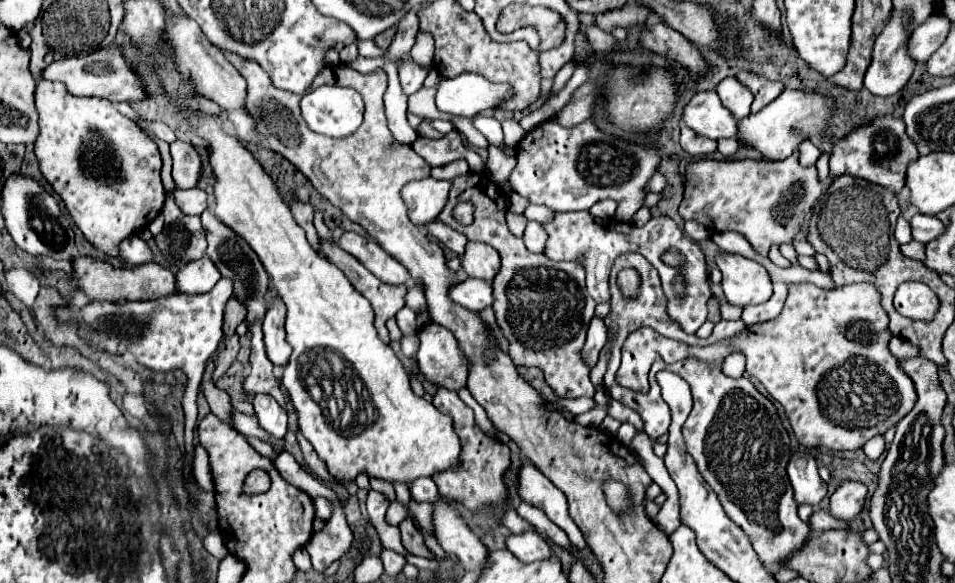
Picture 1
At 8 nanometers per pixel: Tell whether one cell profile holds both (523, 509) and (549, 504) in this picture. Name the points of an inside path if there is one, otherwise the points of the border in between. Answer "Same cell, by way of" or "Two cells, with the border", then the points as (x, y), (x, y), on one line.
Two cells, with the border (523, 501), (544, 512), (556, 526), (559, 526), (566, 532), (570, 542), (575, 547)

